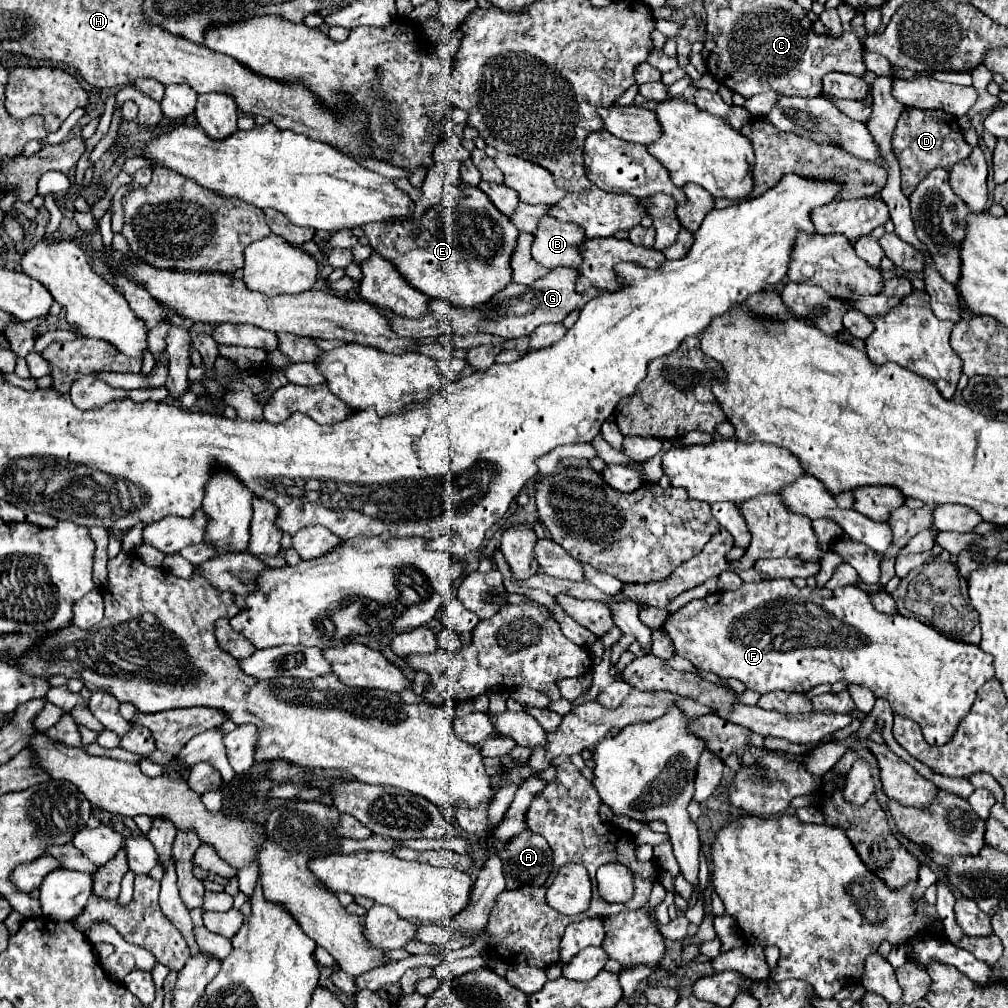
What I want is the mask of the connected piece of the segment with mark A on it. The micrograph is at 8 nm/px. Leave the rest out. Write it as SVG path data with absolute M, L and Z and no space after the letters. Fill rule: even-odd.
M531 830L521 832L515 836L503 850L505 862L505 878L507 878L507 888L517 890L519 886L543 886L553 870L551 862L551 848L547 846L547 840L541 834L531 834Z

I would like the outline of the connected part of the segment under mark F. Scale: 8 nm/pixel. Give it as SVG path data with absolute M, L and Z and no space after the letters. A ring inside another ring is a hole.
M791 580L743 582L739 590L691 600L667 616L663 630L673 640L675 654L687 658L699 670L713 672L721 678L737 678L759 694L775 690L803 694L819 684L835 682L865 686L877 698L887 700L895 716L921 724L925 740L935 746L949 742L961 718L975 702L977 688L995 676L993 658L979 650L979 646L945 638L917 618L877 612L869 594L859 586L829 590L797 588Z

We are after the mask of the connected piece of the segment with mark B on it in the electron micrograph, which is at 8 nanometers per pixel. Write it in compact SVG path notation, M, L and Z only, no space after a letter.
M543 216L535 232L533 258L549 268L571 266L577 268L583 264L583 242L587 236L581 226L561 222L551 216Z

